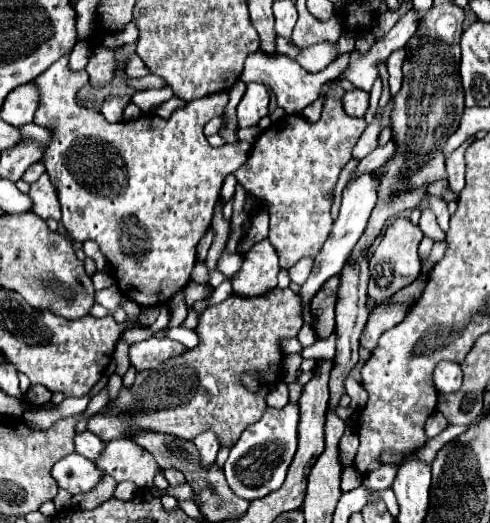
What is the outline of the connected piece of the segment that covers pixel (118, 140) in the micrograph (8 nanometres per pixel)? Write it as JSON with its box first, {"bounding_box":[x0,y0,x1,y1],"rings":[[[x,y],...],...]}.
{"bounding_box":[34,56,252,308],"rings":[[[66,56],[36,78],[40,88],[40,108],[34,116],[34,124],[52,130],[52,138],[44,148],[42,162],[50,182],[58,192],[62,226],[70,240],[94,240],[100,246],[112,264],[112,274],[118,288],[128,300],[144,308],[156,306],[162,290],[162,304],[166,304],[188,284],[196,262],[196,244],[211,226],[214,204],[218,202],[224,178],[236,172],[248,160],[252,146],[248,142],[236,142],[222,148],[212,148],[202,132],[208,120],[224,114],[228,91],[190,100],[184,108],[178,108],[170,120],[162,120],[158,116],[140,116],[132,122],[110,124],[100,112],[76,104],[76,92],[86,82],[86,72],[68,72]]]}

